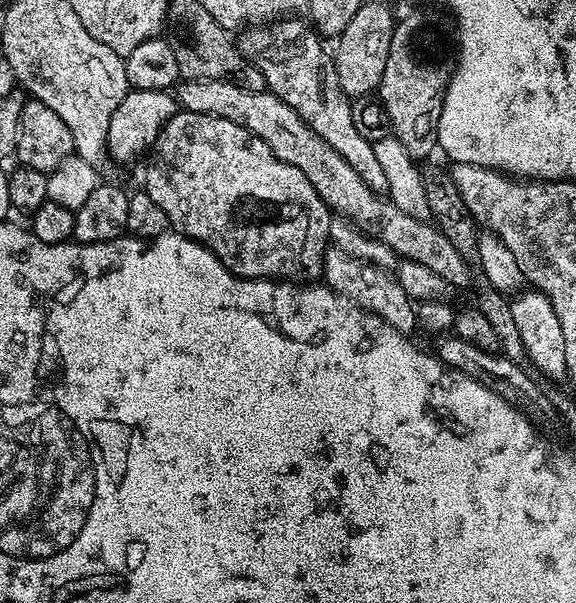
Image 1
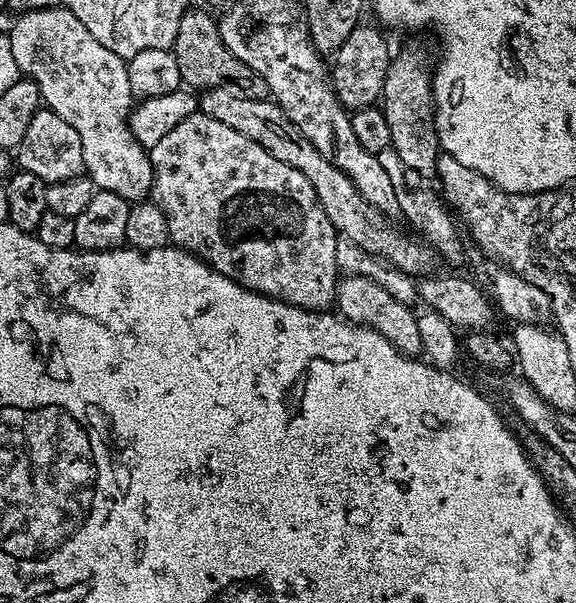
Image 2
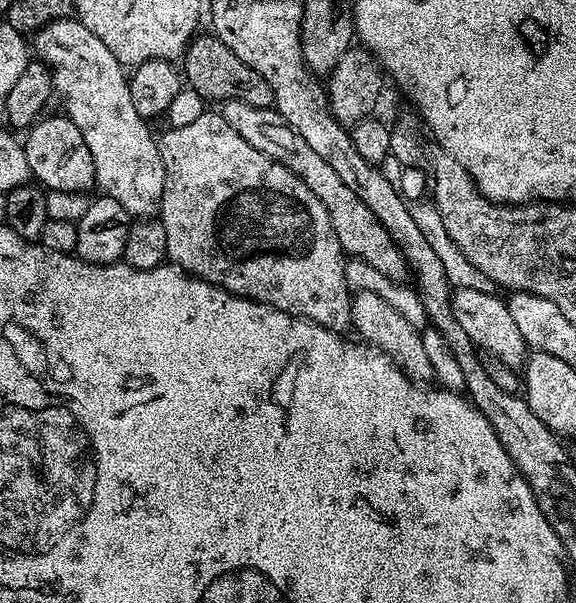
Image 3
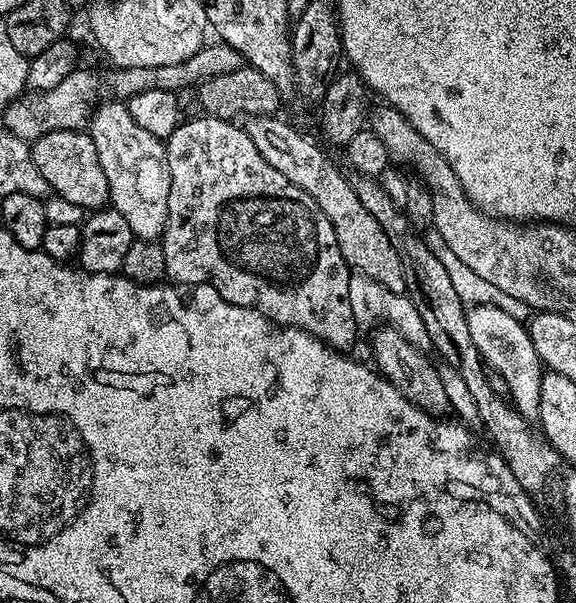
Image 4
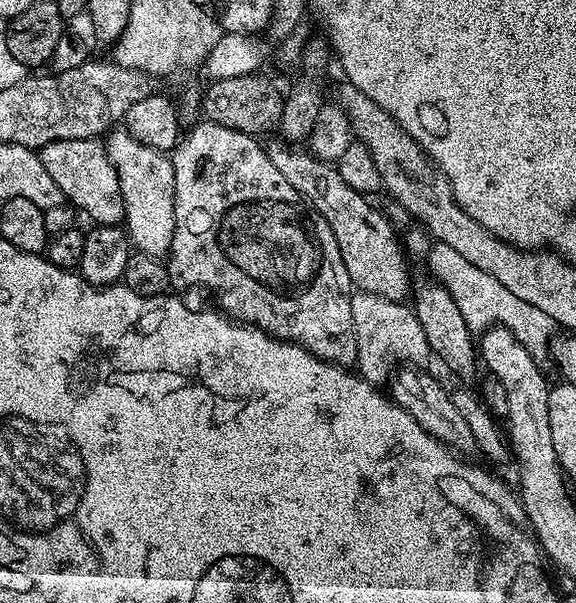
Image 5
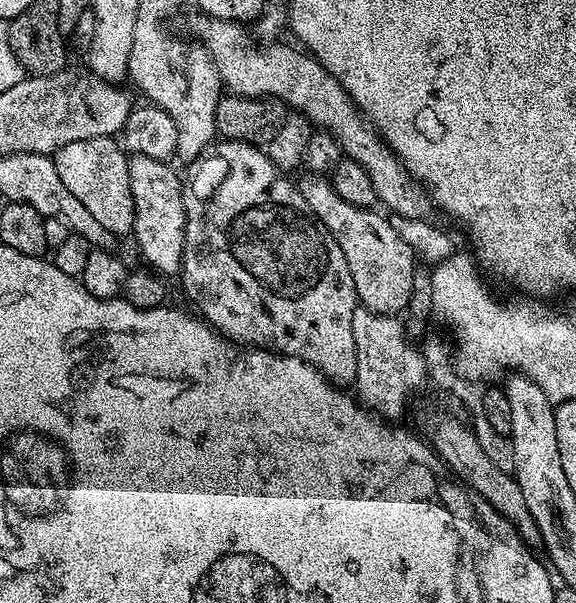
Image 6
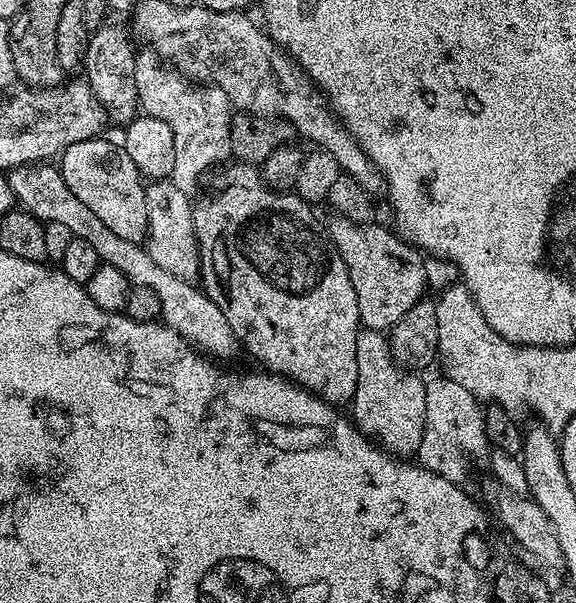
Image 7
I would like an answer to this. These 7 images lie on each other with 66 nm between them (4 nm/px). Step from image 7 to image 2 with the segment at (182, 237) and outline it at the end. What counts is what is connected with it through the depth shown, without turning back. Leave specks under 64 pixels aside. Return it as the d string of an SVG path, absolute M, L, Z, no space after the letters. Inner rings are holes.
M57 6L22 12L15 19L12 32L7 33L14 62L18 62L20 73L38 86L43 107L58 114L58 118L66 118L66 122L78 130L78 138L82 138L82 158L88 179L96 183L99 191L113 192L123 200L147 201L152 190L152 157L149 149L136 141L128 125L134 97L130 90L127 63L118 54L106 50L98 38L94 38L94 34L90 34L90 30L86 30L86 26L74 18L71 7Z

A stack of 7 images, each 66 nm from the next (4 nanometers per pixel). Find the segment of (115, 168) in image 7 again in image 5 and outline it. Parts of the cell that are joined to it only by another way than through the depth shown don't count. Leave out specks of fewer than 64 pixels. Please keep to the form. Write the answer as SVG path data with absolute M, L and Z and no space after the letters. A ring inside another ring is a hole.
M99 139L55 140L39 149L39 154L42 166L46 166L46 172L50 174L50 178L58 182L58 190L62 190L65 201L70 202L73 209L81 213L84 211L96 224L119 225L123 221L122 186L108 157L108 149Z

